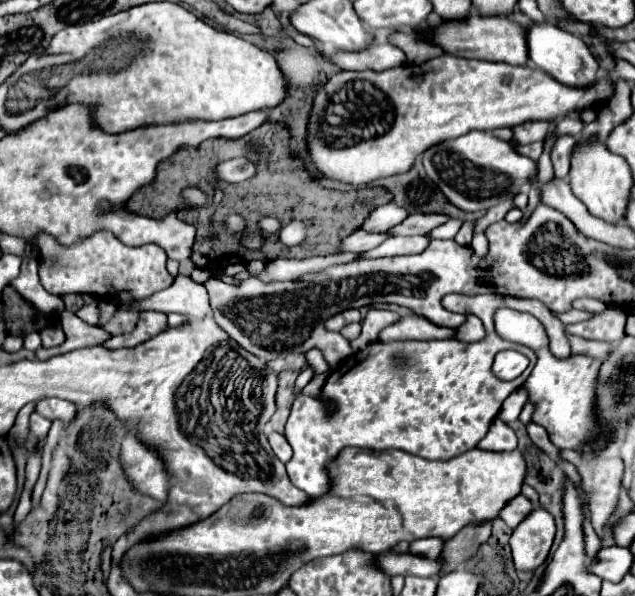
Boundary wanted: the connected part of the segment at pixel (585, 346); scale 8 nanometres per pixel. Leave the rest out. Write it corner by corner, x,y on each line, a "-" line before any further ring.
566,332
566,338
570,342
570,352
574,354
582,354
582,356
592,356
592,358
602,358
606,356
606,352
610,352
612,344
610,342
596,342
596,340
584,340
578,336
572,336

